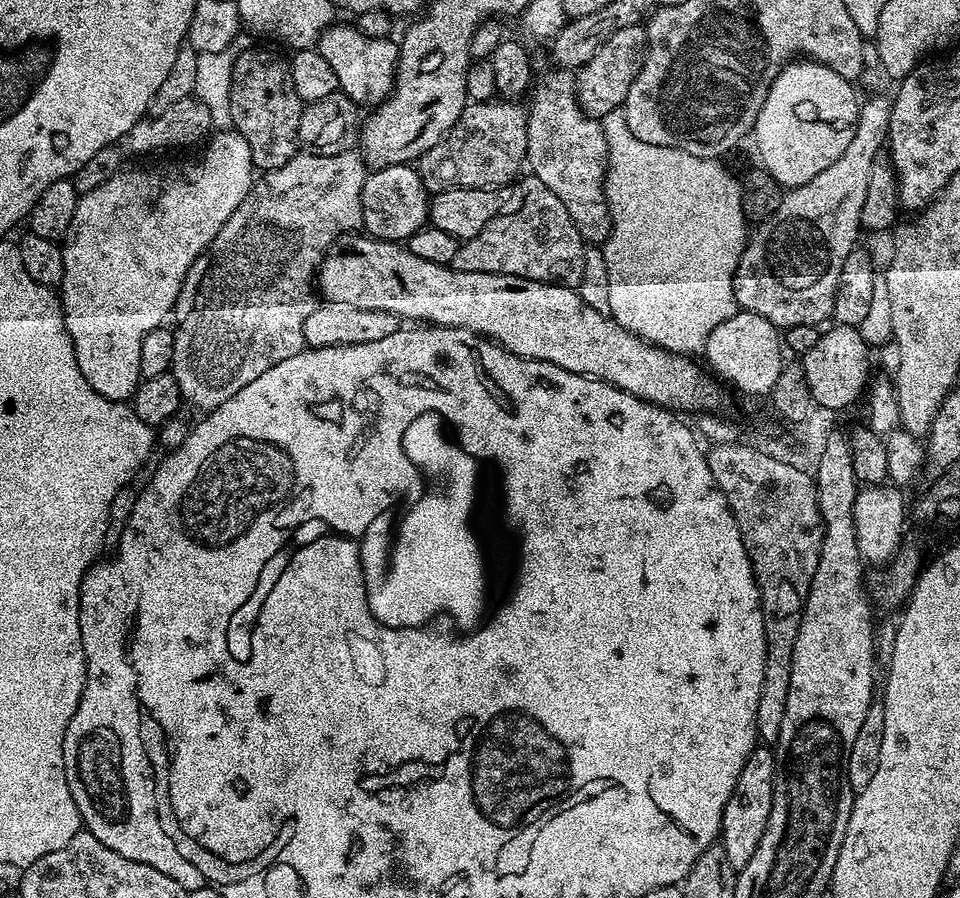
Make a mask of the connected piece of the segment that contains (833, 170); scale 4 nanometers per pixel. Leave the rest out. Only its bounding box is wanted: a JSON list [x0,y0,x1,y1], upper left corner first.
[734,96,892,329]

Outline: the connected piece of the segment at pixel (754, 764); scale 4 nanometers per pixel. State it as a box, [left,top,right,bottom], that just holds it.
[719,746,776,870]

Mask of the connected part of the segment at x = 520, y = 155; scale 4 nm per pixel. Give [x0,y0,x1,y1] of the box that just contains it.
[418,102,528,194]

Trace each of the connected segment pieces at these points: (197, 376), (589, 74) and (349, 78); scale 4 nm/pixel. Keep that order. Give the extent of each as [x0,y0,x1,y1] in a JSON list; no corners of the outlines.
[[170,151,366,410],[574,23,648,118],[318,23,400,106]]

